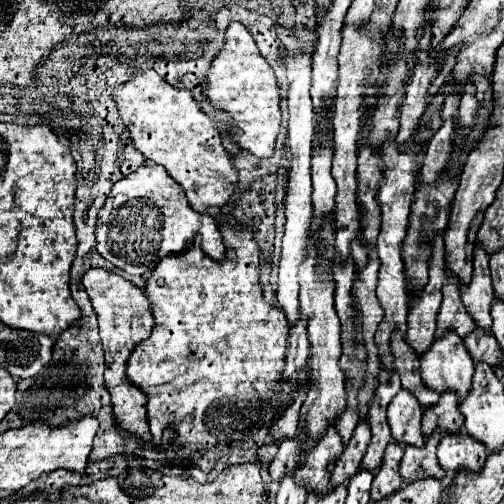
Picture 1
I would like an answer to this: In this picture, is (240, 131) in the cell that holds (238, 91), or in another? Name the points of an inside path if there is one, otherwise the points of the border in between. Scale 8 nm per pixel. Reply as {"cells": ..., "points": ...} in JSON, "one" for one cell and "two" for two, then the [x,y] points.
{"cells":"one","points":[[247,115],[237,120],[236,130]]}

